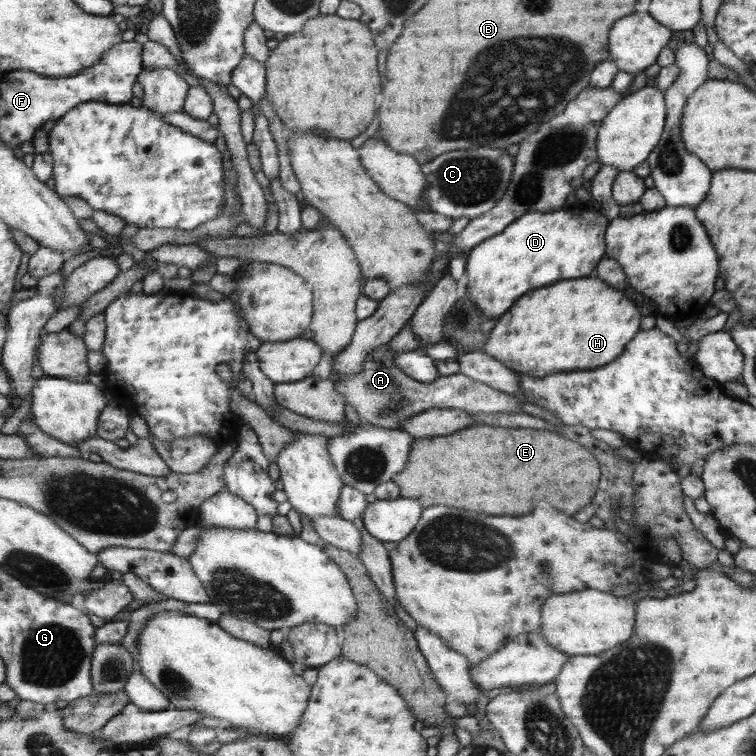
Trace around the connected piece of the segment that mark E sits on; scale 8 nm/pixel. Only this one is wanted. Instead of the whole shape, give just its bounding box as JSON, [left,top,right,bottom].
[391,426,600,516]

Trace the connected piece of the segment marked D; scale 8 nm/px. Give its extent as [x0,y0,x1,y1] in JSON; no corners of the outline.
[464,208,609,319]

